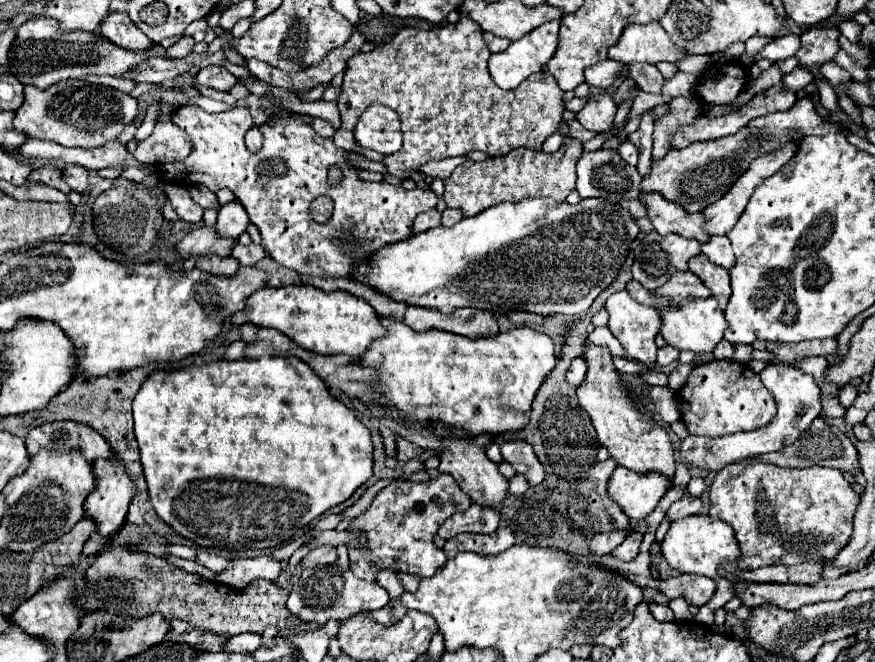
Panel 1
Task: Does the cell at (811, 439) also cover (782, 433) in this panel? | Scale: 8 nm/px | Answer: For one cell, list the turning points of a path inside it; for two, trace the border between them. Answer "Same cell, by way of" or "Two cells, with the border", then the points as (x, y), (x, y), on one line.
Two cells, with the border (743, 460), (750, 456), (777, 452), (793, 444), (798, 439), (798, 436), (801, 436), (802, 432), (805, 432), (813, 424), (813, 421), (819, 417)

